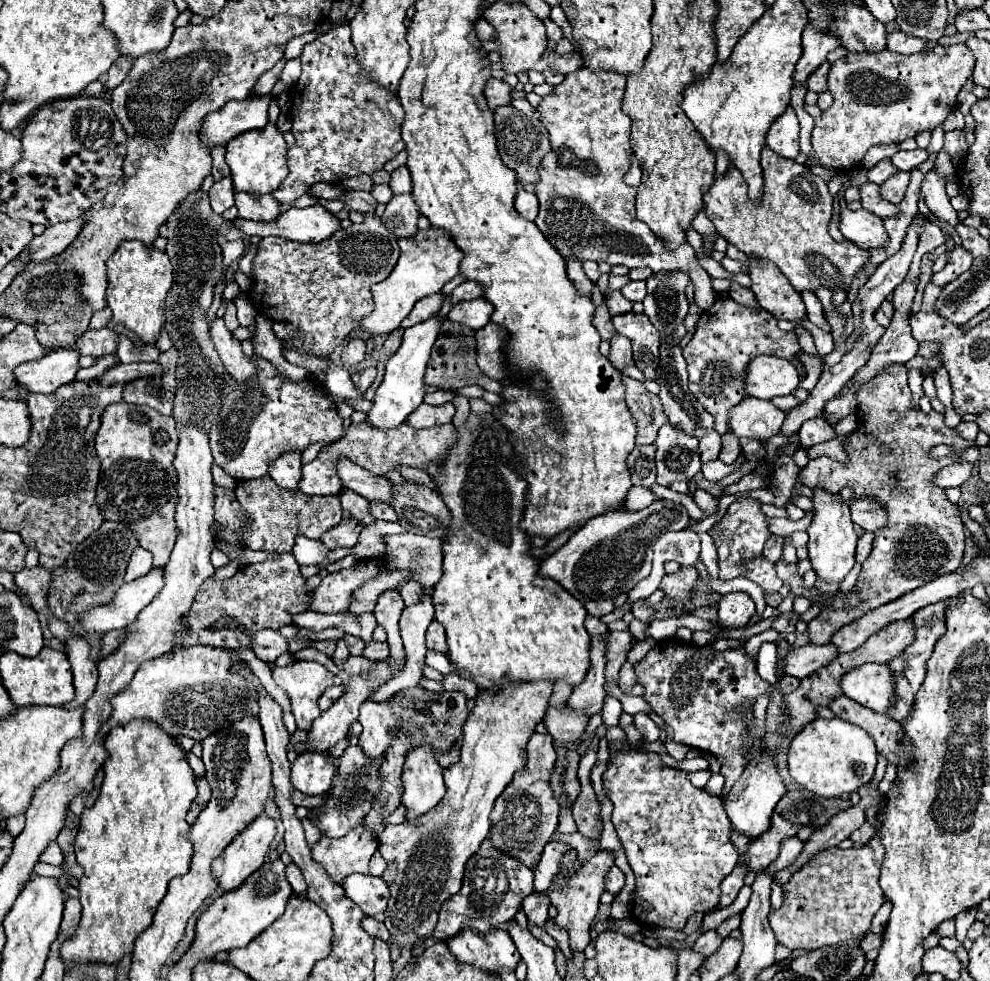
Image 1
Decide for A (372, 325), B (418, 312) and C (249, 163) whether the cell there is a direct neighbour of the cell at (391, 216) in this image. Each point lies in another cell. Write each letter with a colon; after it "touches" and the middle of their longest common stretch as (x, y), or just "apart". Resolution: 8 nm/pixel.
A: touches (409, 236)
B: apart
C: apart

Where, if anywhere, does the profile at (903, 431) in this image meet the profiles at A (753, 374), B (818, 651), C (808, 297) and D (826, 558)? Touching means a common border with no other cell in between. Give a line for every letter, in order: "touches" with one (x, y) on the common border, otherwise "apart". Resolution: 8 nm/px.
A: apart
B: touches (819, 644)
C: apart
D: touches (825, 489)

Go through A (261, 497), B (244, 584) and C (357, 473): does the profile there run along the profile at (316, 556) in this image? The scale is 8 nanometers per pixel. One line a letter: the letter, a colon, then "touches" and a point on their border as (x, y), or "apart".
A: touches (304, 536)
B: touches (295, 559)
C: apart

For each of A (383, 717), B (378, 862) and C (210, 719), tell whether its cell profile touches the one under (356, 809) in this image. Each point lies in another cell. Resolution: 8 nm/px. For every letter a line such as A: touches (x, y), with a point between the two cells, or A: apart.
A: touches (368, 756)
B: apart
C: apart

